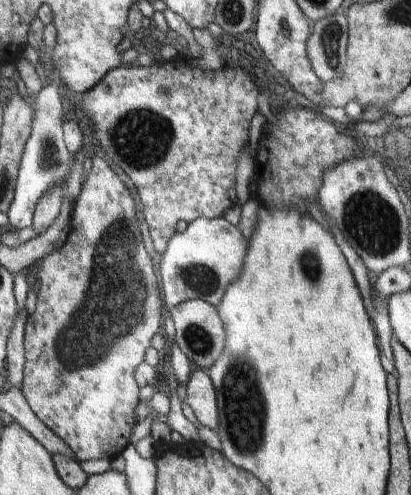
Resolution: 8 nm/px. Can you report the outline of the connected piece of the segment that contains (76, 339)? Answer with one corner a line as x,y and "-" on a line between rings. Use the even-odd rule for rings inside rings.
92,155
92,171
88,173
86,181
82,183
82,191
74,201
74,209
72,209
72,217
70,217
70,231
68,237
64,241
64,245
56,251
52,251
50,255
46,255
44,259
40,259
38,263
34,263
30,269
30,277
34,281
38,281
38,293
36,293
36,309
32,315
26,317
26,327
24,327
24,377
22,377
22,387
20,393
24,395
30,411
52,431
56,433
56,437
60,437
70,451
74,453
74,459
80,461
88,461
88,459
108,459
112,461
116,455
122,453
122,449
126,449
128,437
132,427
136,425
136,415
134,415
134,407
140,403
138,401
138,383
134,379
134,369
144,363
144,351
150,347
150,339
156,333
162,333
162,301
158,293
158,283
156,283
156,275
150,263
150,253
144,251
142,245
142,237
140,237
140,229
138,229
138,221
134,217
134,201
128,193
128,189
124,187
124,183
118,179
118,175
106,165
104,159
100,159
98,155

